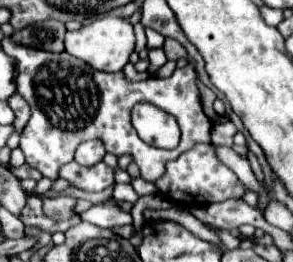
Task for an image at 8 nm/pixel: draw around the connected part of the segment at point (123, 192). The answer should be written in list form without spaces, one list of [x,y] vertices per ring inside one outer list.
[[[116,183],[113,189],[113,198],[117,201],[126,201],[134,204],[139,199],[139,196],[131,184]]]

